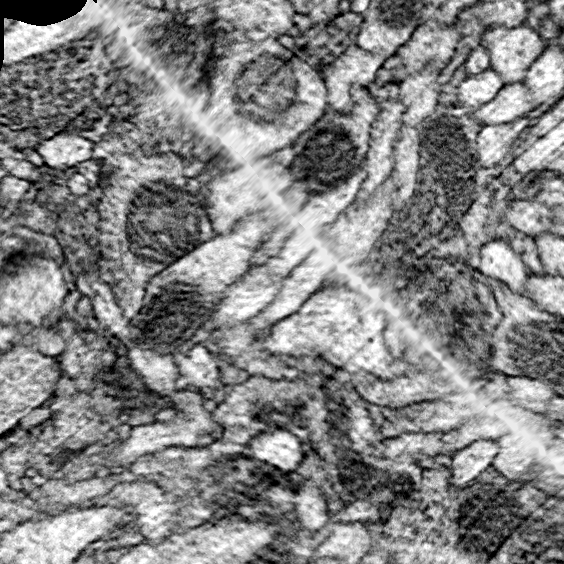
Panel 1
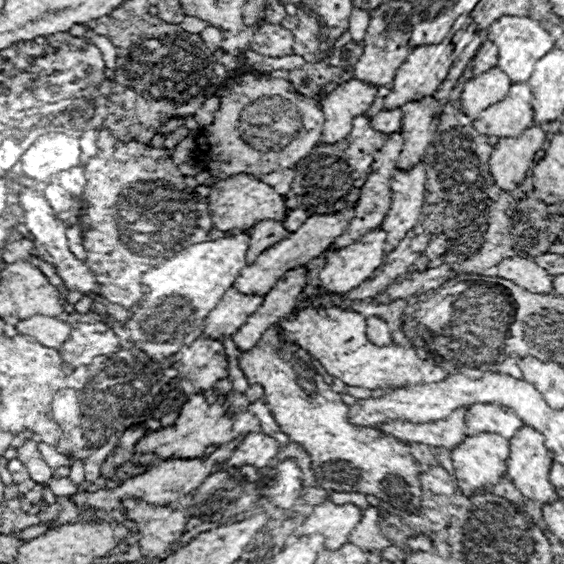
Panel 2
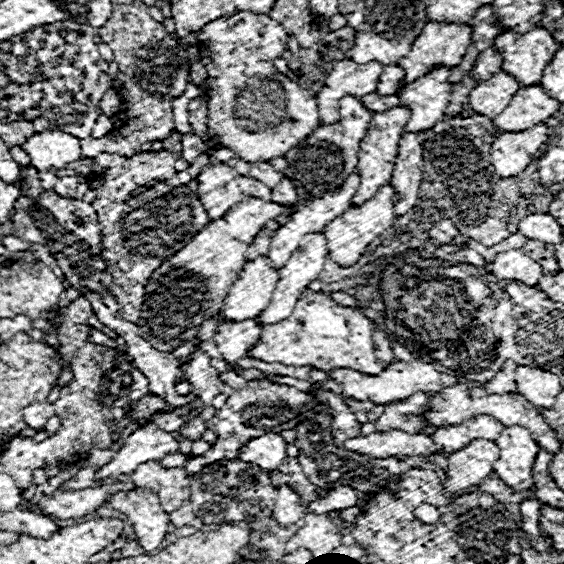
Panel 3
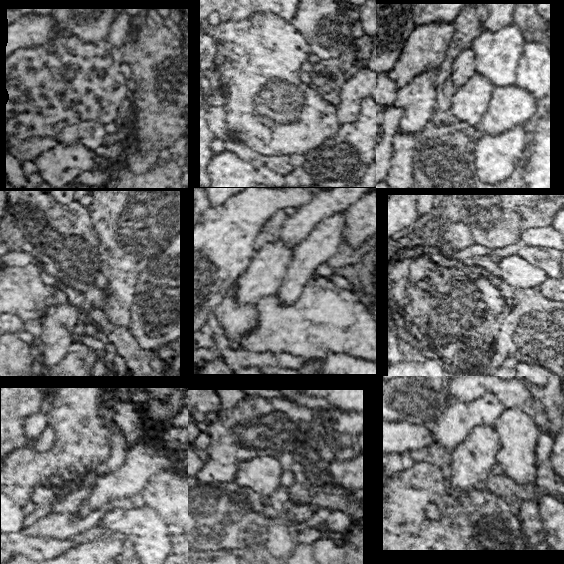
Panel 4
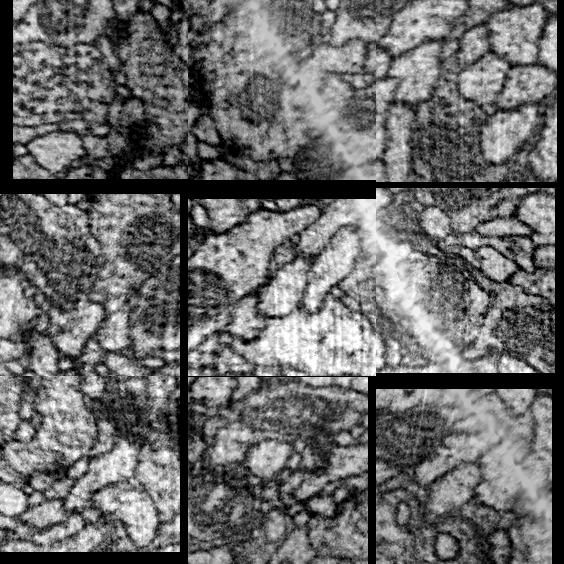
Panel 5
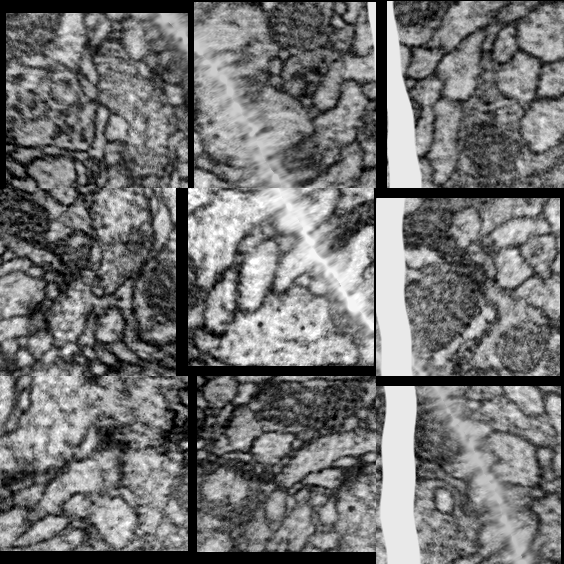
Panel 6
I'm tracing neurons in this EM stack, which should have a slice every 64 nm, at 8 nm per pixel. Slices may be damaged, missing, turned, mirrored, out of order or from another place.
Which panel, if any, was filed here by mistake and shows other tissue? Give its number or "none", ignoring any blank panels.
none

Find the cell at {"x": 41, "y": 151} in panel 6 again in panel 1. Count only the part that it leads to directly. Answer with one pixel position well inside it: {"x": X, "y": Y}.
{"x": 23, "y": 140}

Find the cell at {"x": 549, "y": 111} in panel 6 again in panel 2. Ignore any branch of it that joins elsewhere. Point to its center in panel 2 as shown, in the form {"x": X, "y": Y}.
{"x": 508, "y": 163}

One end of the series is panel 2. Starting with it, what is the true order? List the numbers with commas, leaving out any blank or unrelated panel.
2, 1, 3, 4, 5, 6

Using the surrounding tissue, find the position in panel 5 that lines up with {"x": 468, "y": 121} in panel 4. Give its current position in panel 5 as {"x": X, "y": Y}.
{"x": 474, "y": 101}

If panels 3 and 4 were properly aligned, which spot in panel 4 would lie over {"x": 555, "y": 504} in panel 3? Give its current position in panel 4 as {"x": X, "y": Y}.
{"x": 563, "y": 501}

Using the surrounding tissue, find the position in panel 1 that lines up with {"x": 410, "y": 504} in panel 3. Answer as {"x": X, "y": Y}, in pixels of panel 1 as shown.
{"x": 421, "y": 505}

